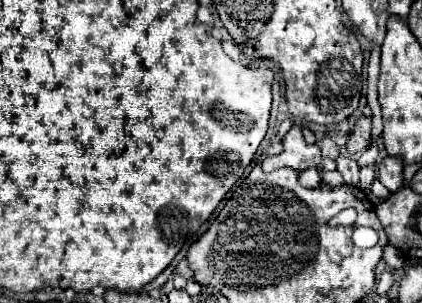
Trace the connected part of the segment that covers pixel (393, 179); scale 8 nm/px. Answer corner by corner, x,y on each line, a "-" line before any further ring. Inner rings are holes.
399,156
383,158
381,164
377,166
377,178
389,192
399,190
403,186
403,158

